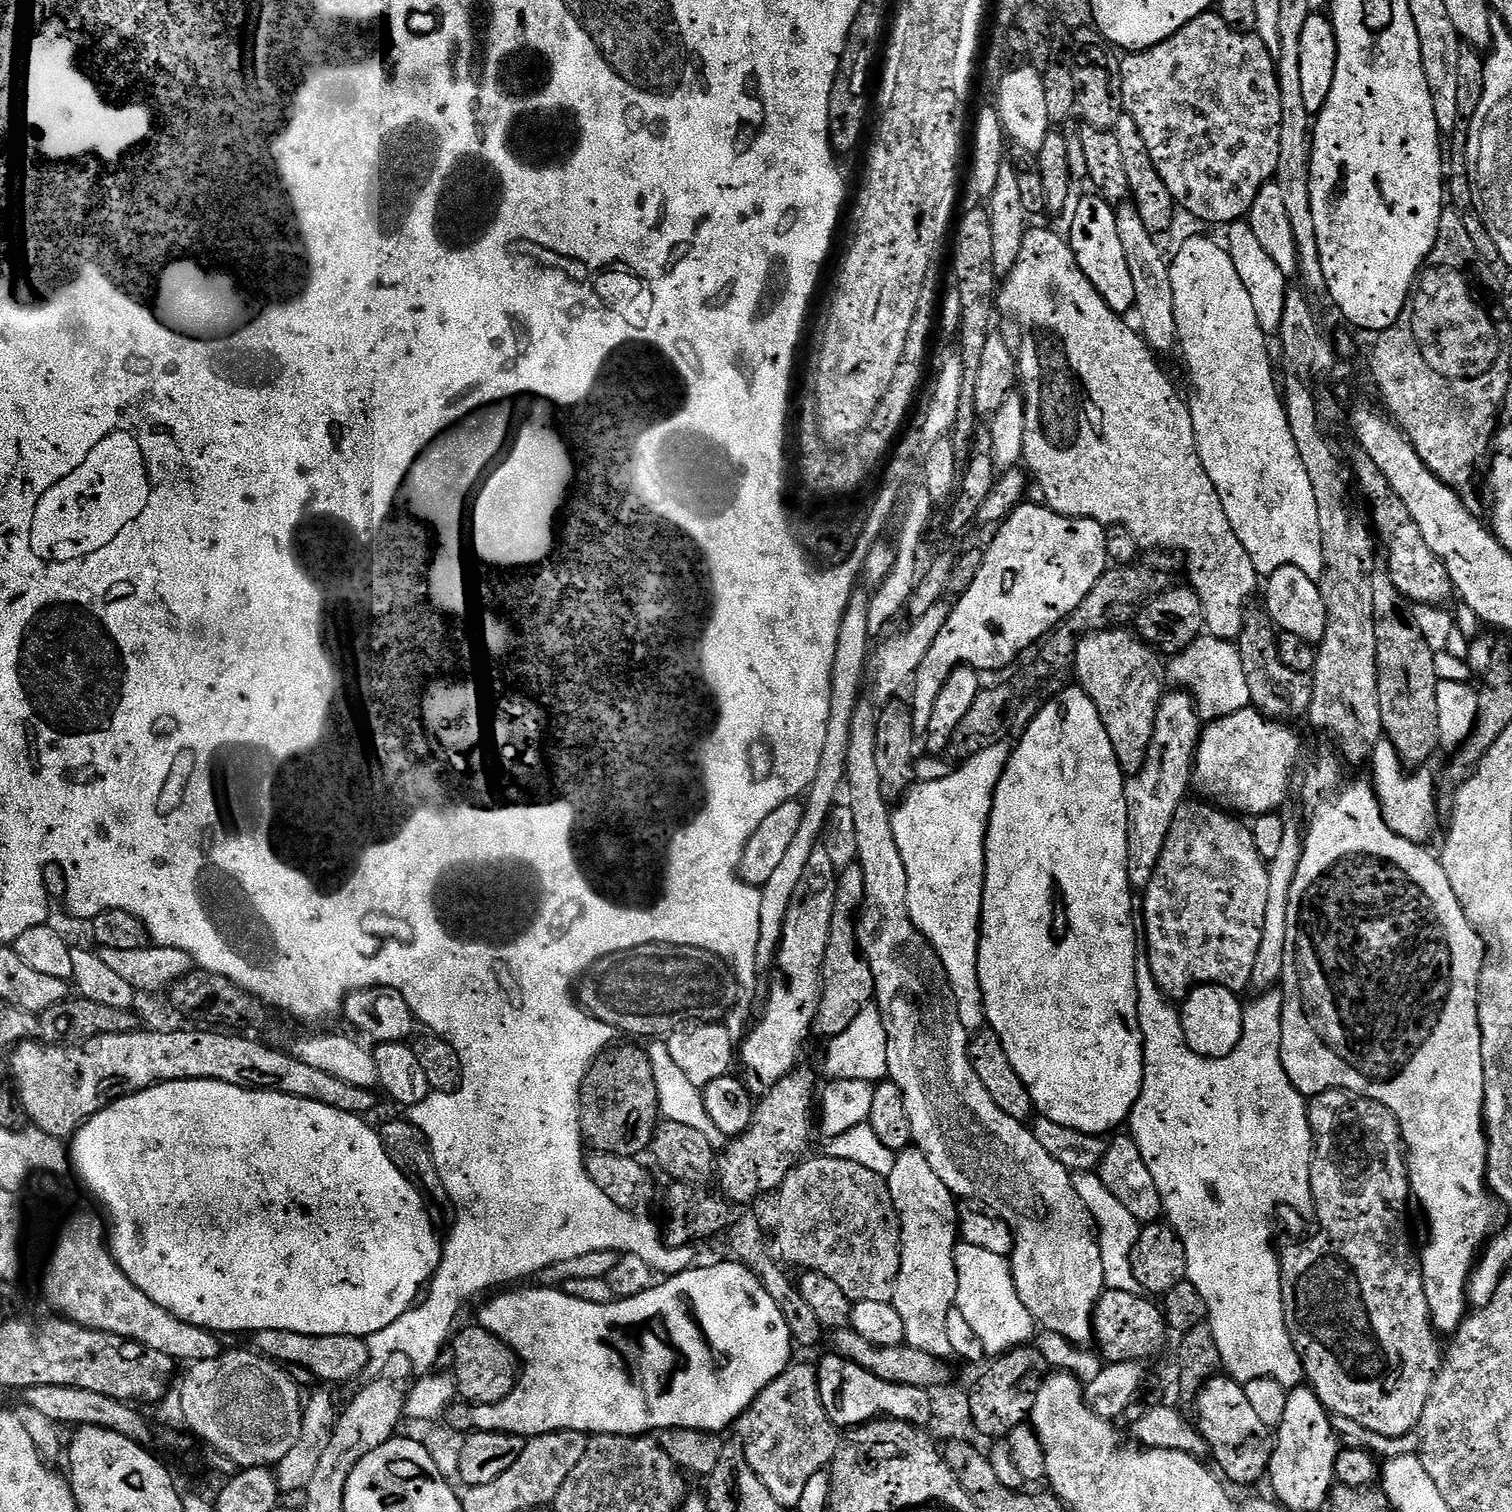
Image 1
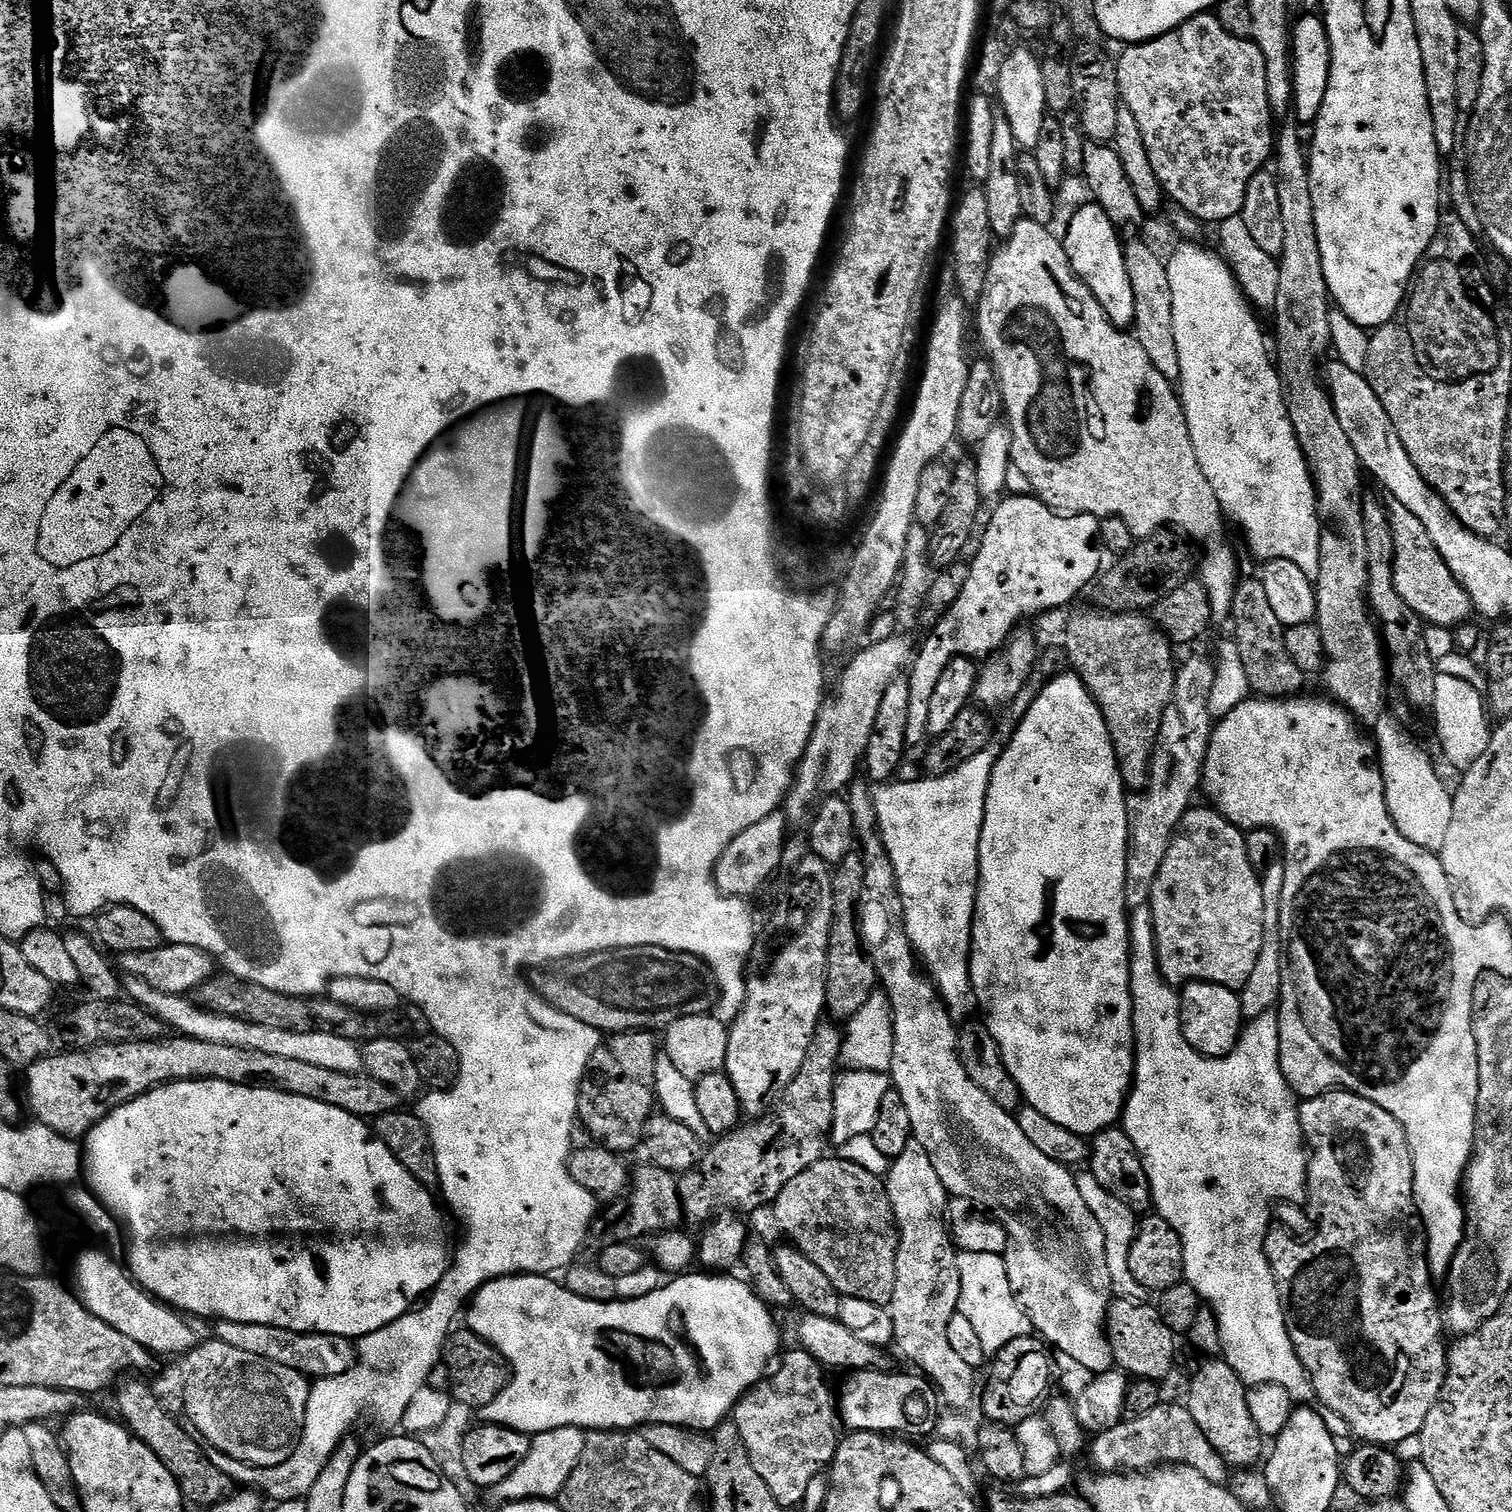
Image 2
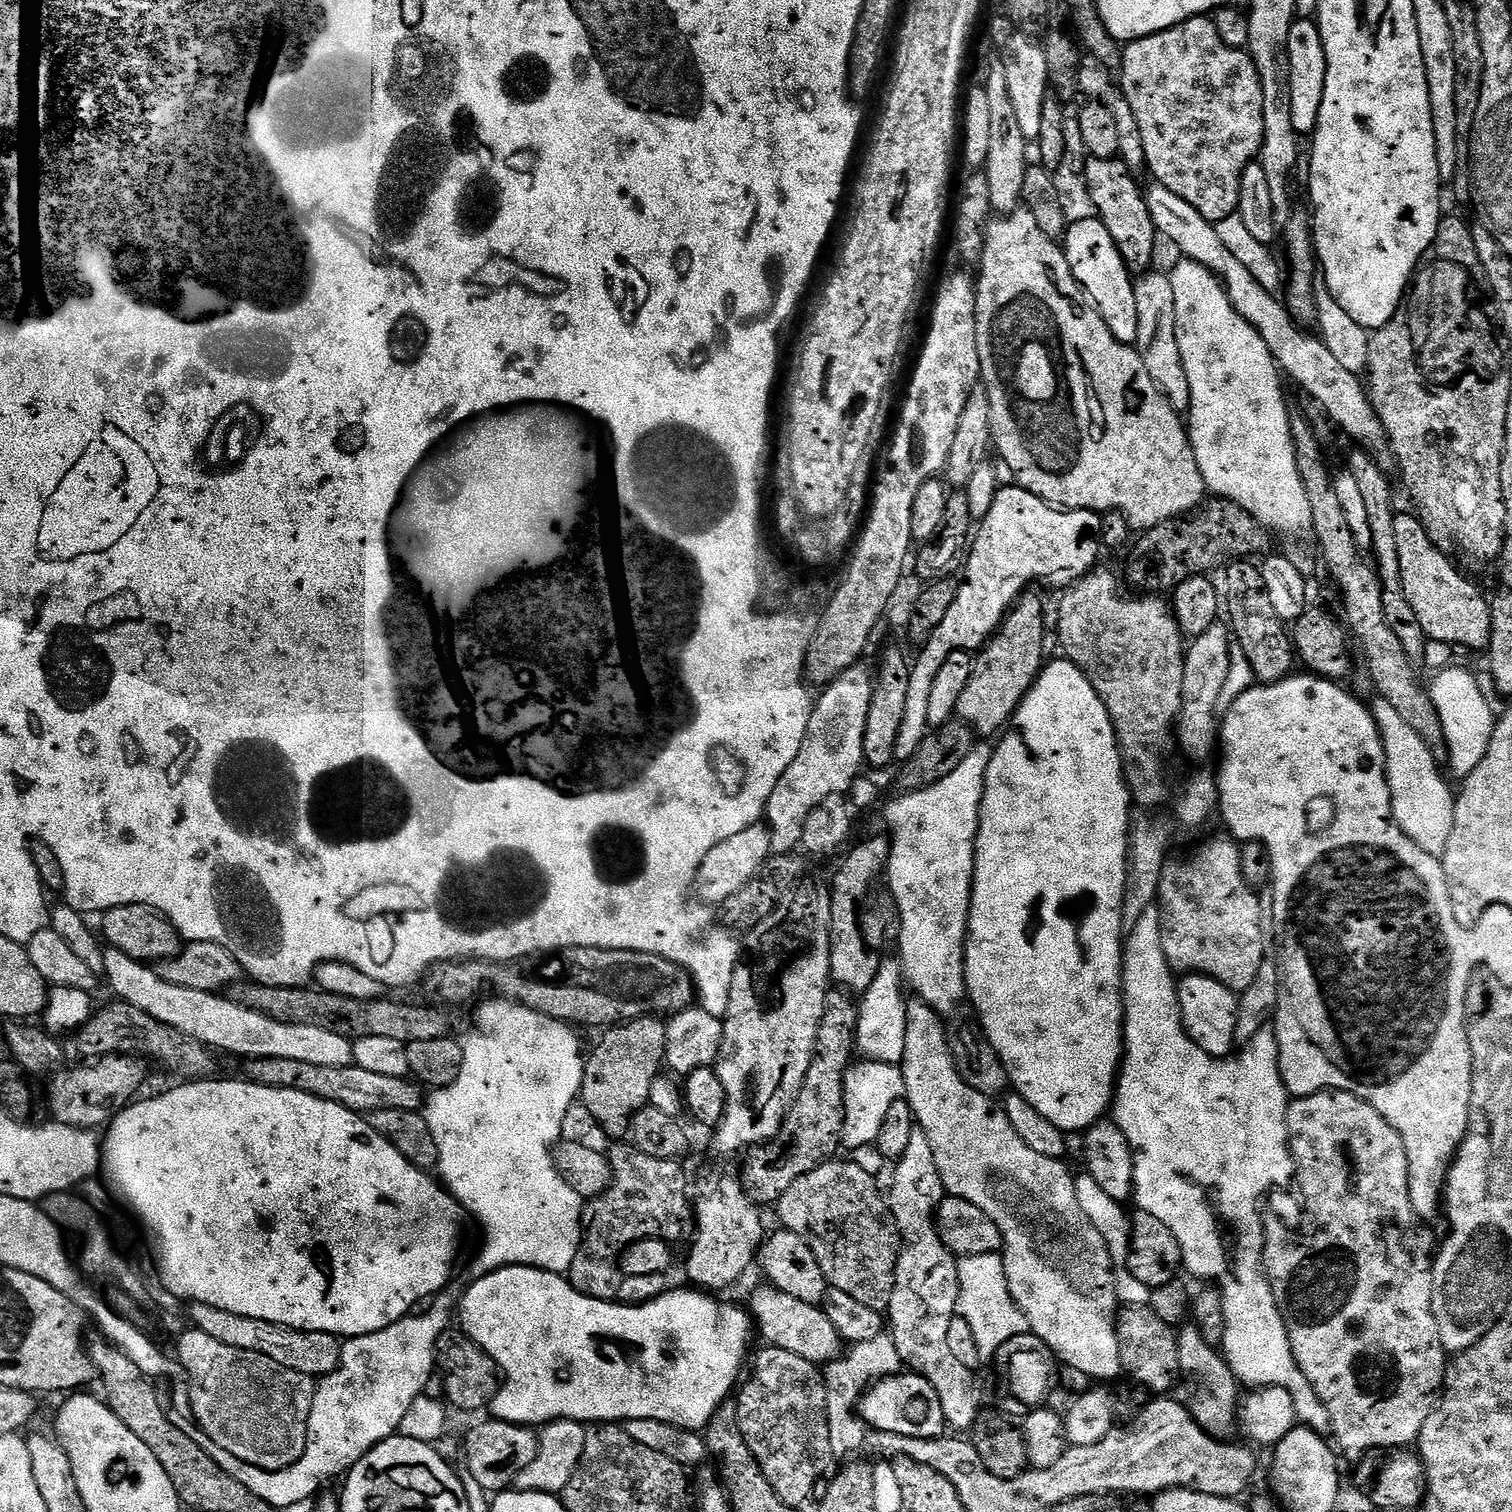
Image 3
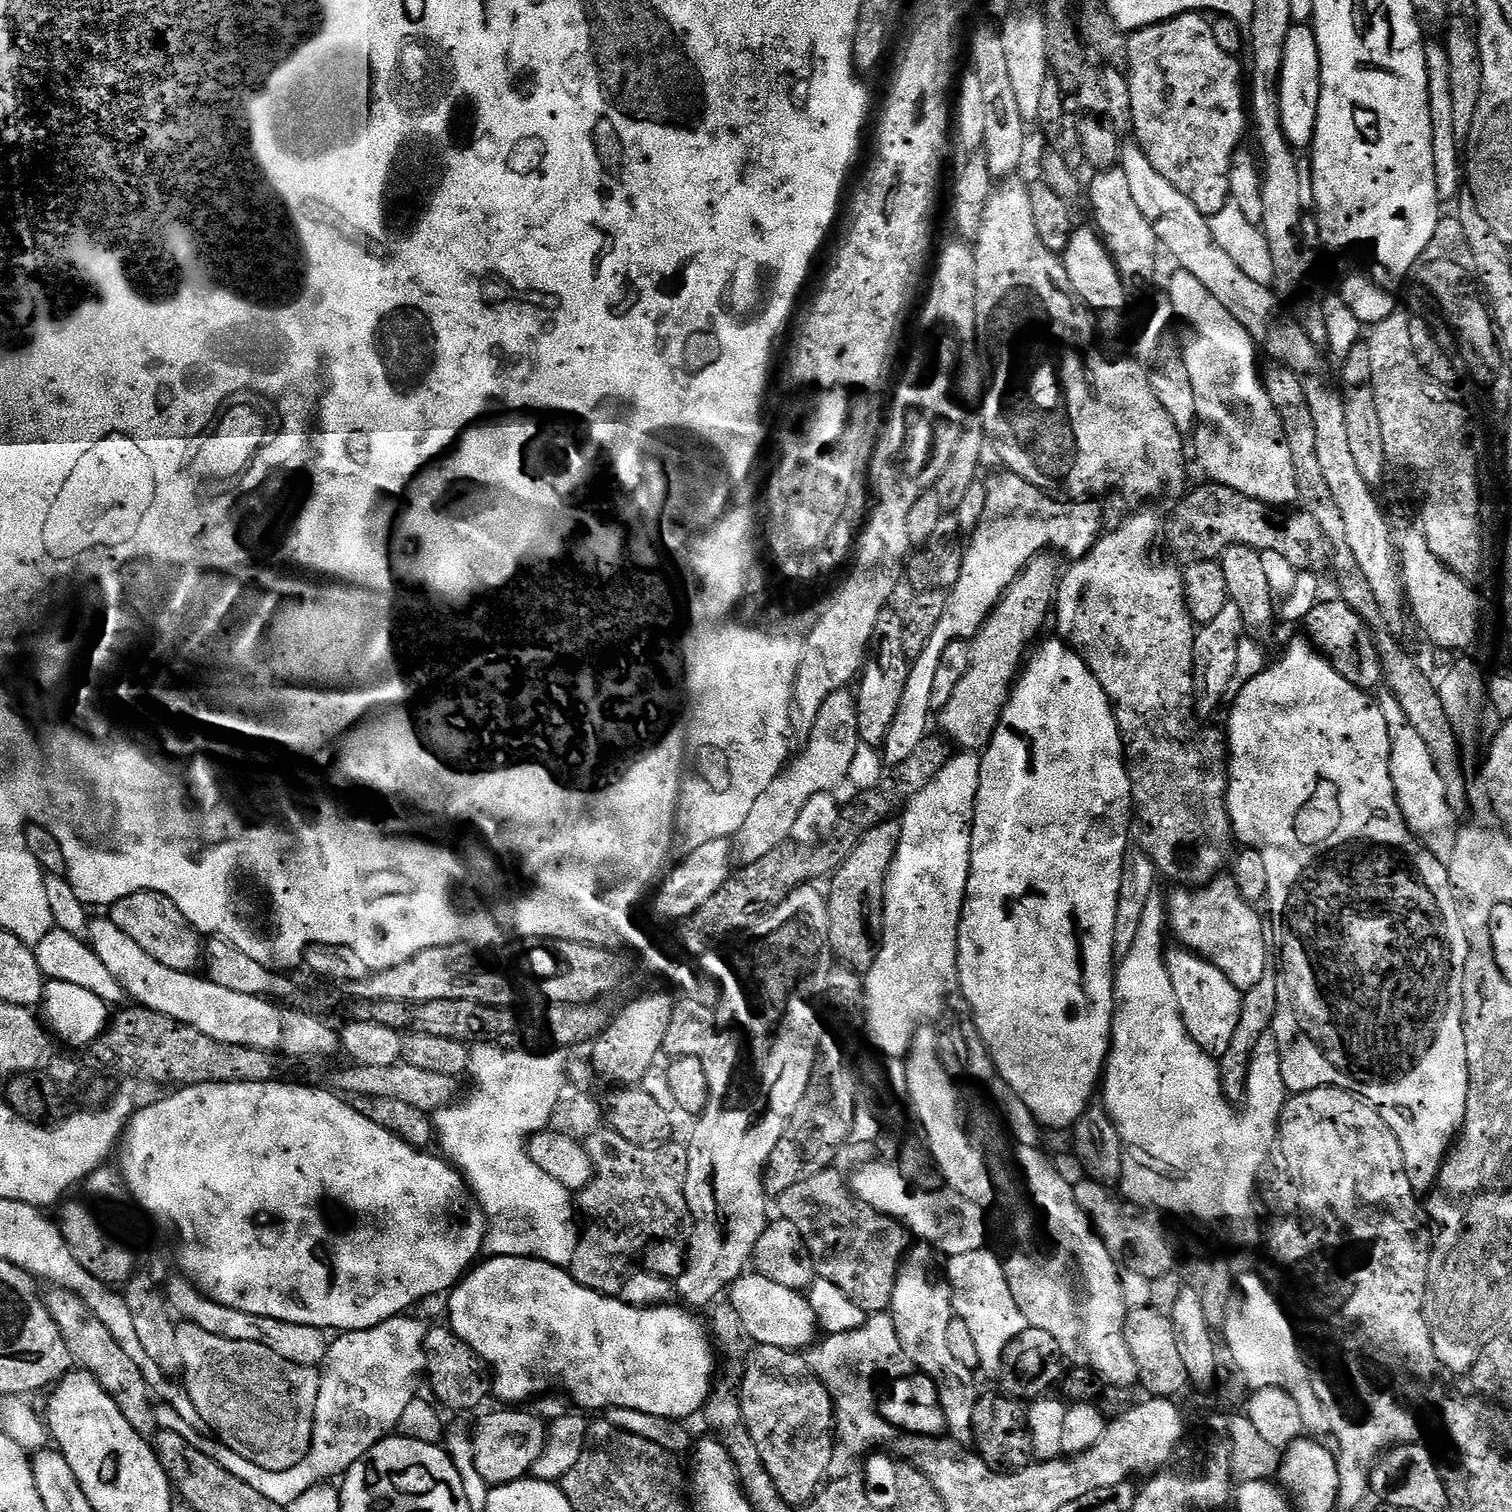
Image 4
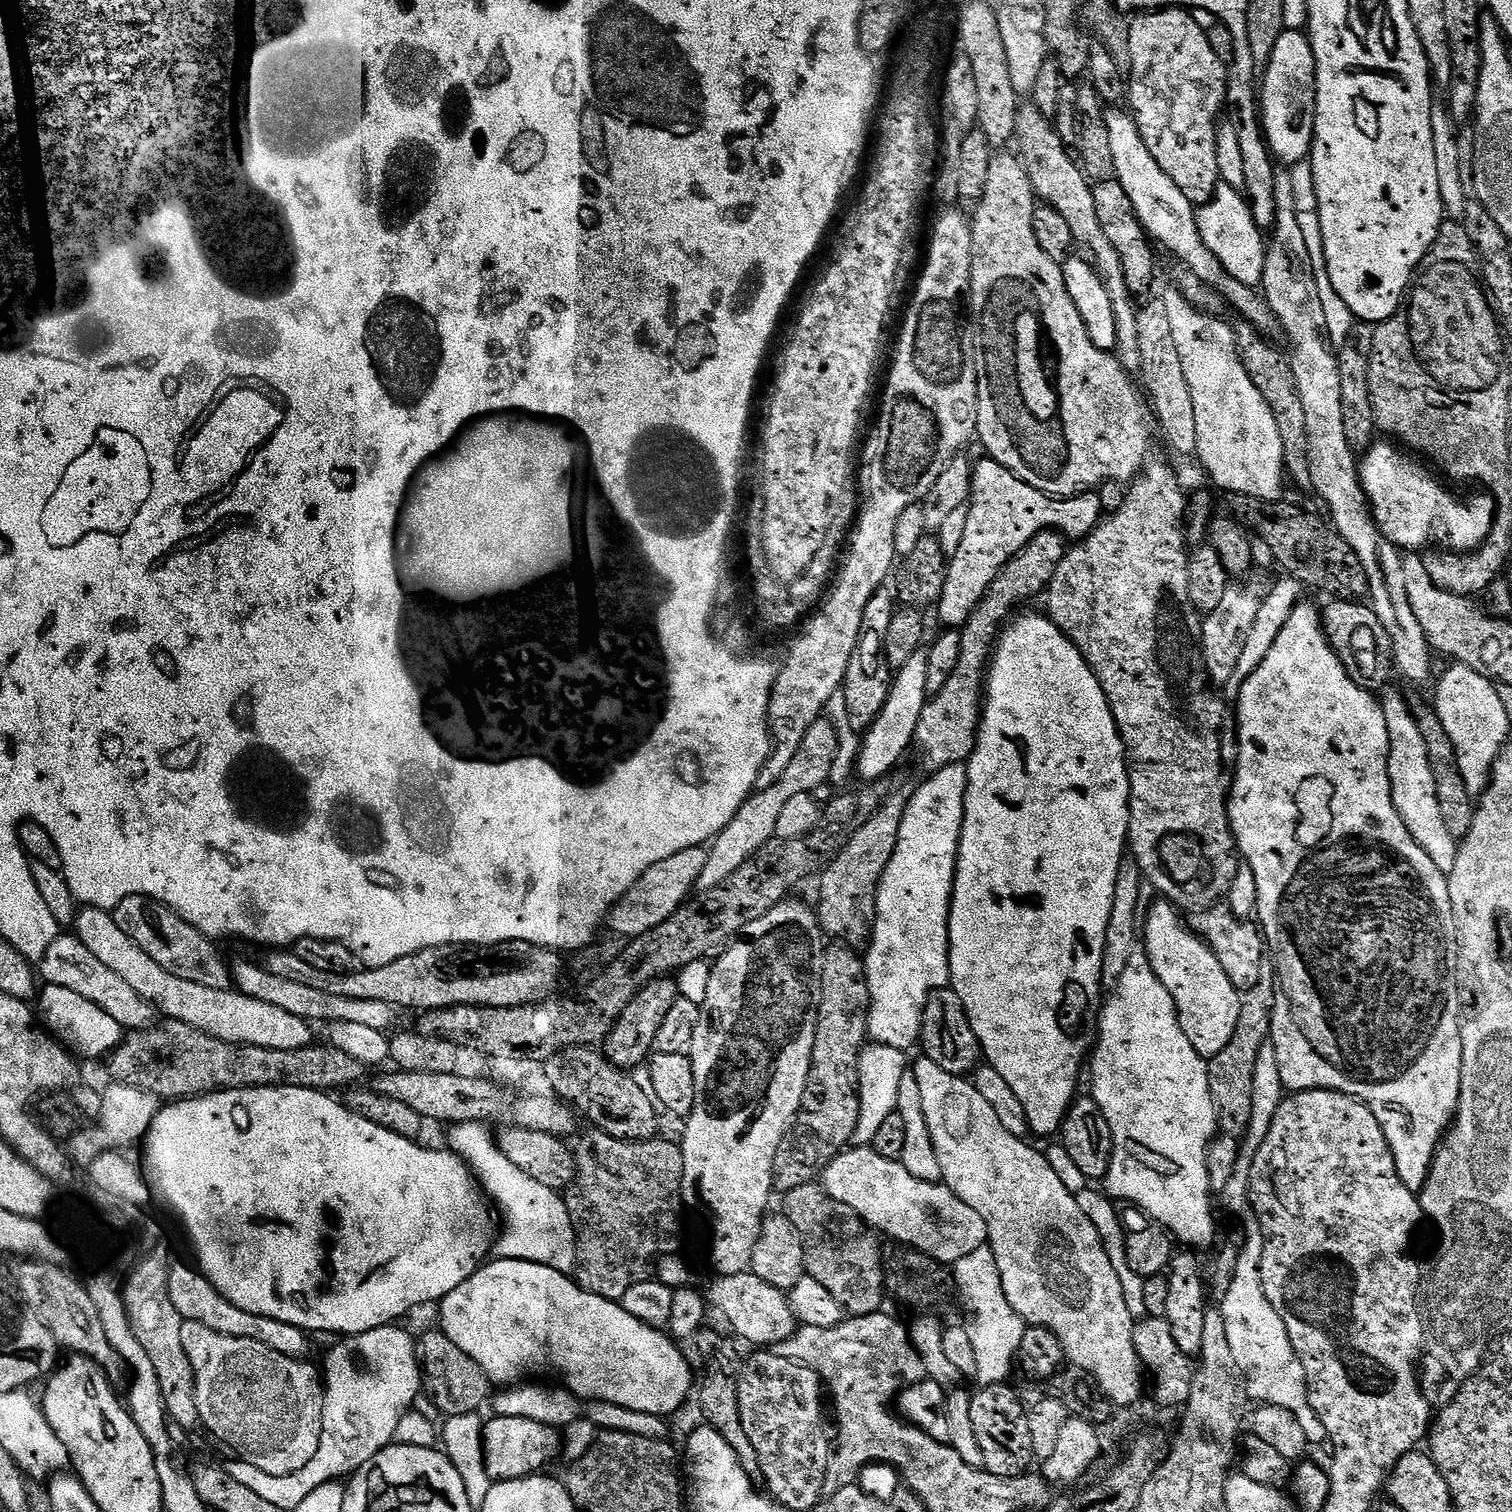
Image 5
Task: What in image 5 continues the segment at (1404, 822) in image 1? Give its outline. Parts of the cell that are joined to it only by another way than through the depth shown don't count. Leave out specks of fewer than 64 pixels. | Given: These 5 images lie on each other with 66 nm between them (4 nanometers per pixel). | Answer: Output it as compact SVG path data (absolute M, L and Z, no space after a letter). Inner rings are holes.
M1395 686L1380 689L1378 699L1382 706L1382 714L1386 714L1386 730L1390 738L1388 747L1388 773L1390 774L1390 790L1394 798L1394 806L1406 822L1406 830L1430 854L1434 866L1445 874L1454 870L1458 841L1446 830L1446 822L1442 822L1442 813L1438 811L1438 790L1434 790L1434 773L1430 770L1430 758L1426 758L1426 741L1422 739L1422 730L1418 730L1418 722L1412 716L1409 701Z

